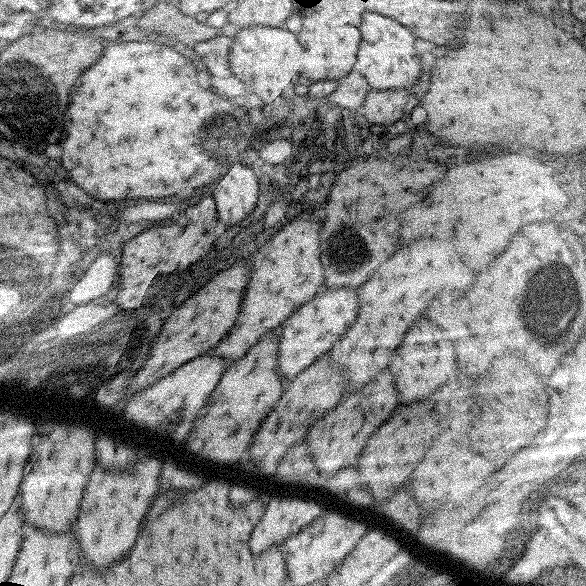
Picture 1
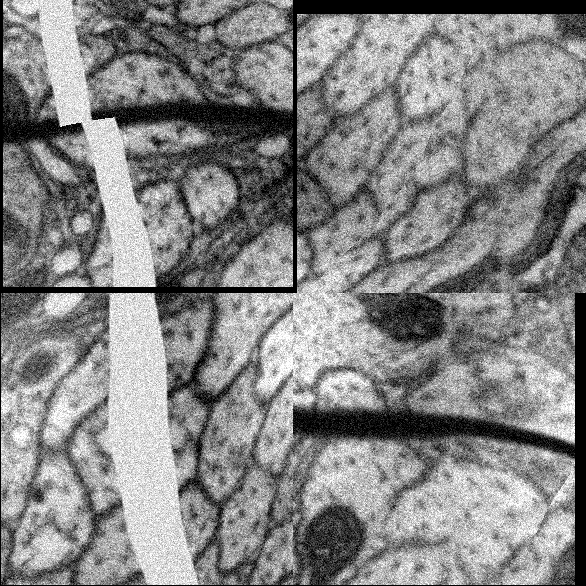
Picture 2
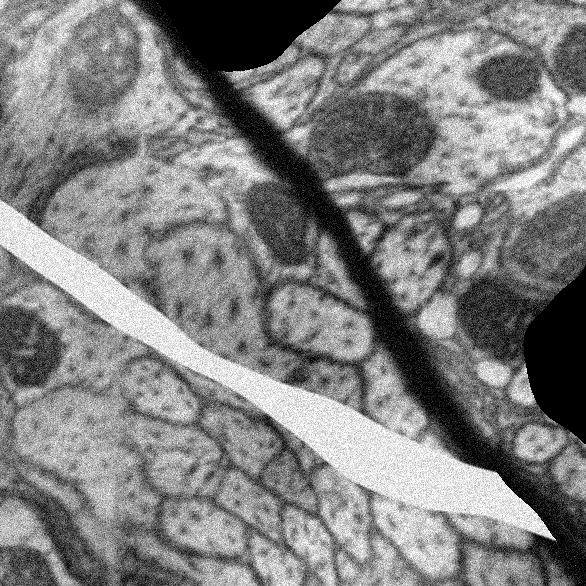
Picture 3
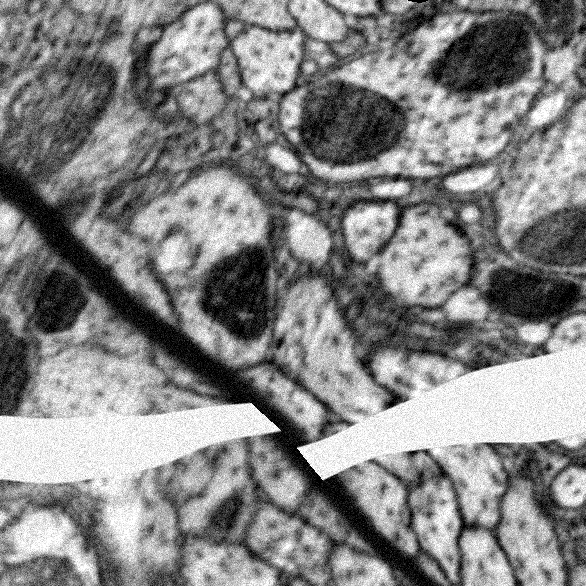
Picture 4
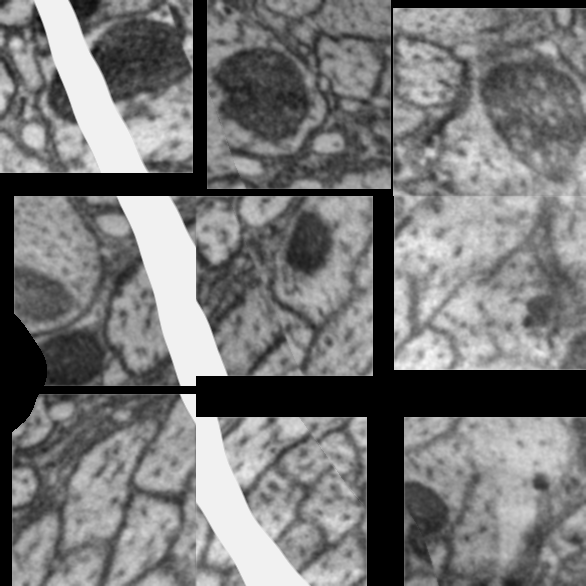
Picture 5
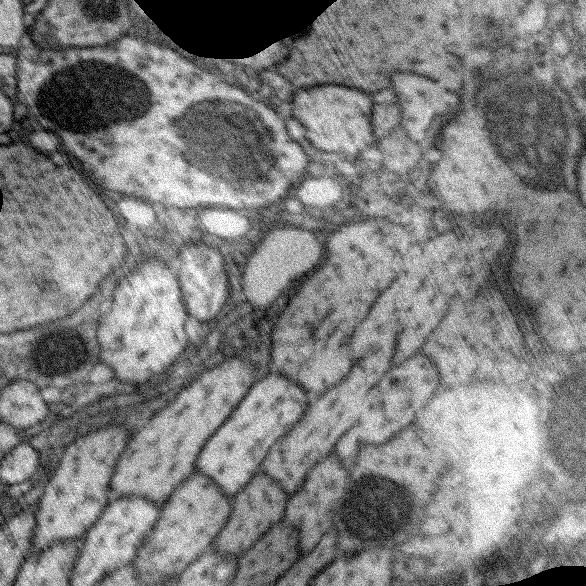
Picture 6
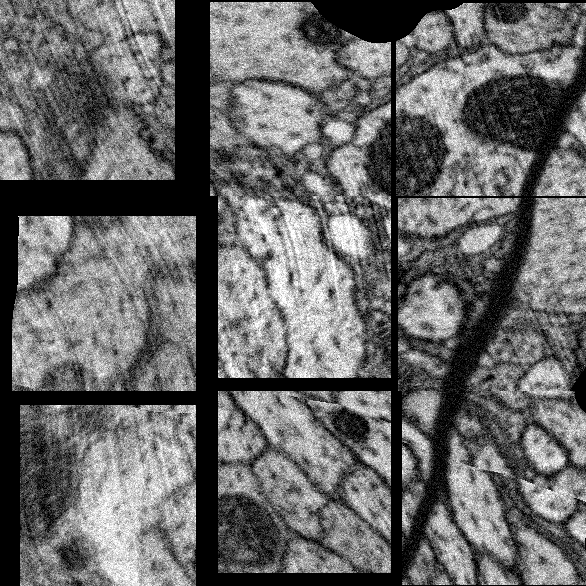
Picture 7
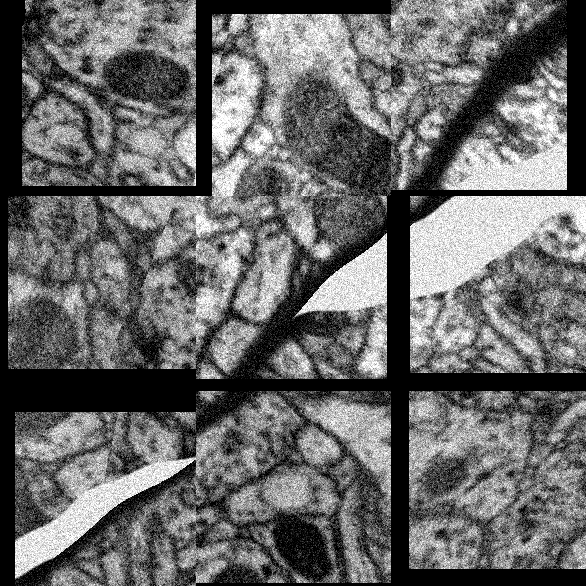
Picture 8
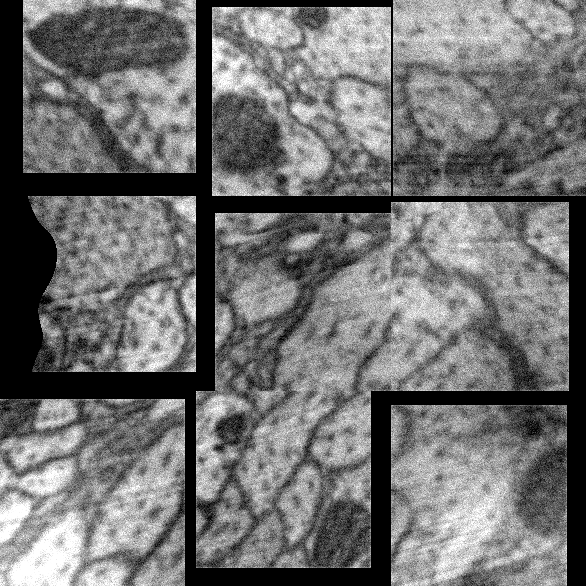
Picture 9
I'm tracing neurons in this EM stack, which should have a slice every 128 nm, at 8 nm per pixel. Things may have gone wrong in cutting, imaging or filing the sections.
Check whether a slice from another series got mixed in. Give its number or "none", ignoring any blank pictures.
8

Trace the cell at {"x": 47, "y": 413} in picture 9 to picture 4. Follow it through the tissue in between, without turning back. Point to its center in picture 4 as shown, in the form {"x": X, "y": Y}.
{"x": 580, "y": 333}

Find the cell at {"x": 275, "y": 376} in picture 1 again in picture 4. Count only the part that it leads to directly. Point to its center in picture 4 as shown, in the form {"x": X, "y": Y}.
{"x": 377, "y": 513}

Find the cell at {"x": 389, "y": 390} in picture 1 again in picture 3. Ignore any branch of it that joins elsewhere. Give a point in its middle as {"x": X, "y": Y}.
{"x": 249, "y": 442}

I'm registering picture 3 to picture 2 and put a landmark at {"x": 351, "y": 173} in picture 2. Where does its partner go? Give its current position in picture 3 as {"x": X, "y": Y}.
{"x": 238, "y": 441}

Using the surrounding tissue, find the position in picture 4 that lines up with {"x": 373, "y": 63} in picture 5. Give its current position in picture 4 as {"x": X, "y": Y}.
{"x": 237, "y": 50}

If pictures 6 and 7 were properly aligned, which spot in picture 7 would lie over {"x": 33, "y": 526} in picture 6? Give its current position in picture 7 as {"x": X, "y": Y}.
{"x": 497, "y": 511}

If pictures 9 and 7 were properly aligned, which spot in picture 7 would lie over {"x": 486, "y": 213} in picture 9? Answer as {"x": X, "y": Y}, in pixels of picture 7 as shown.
{"x": 92, "y": 164}

